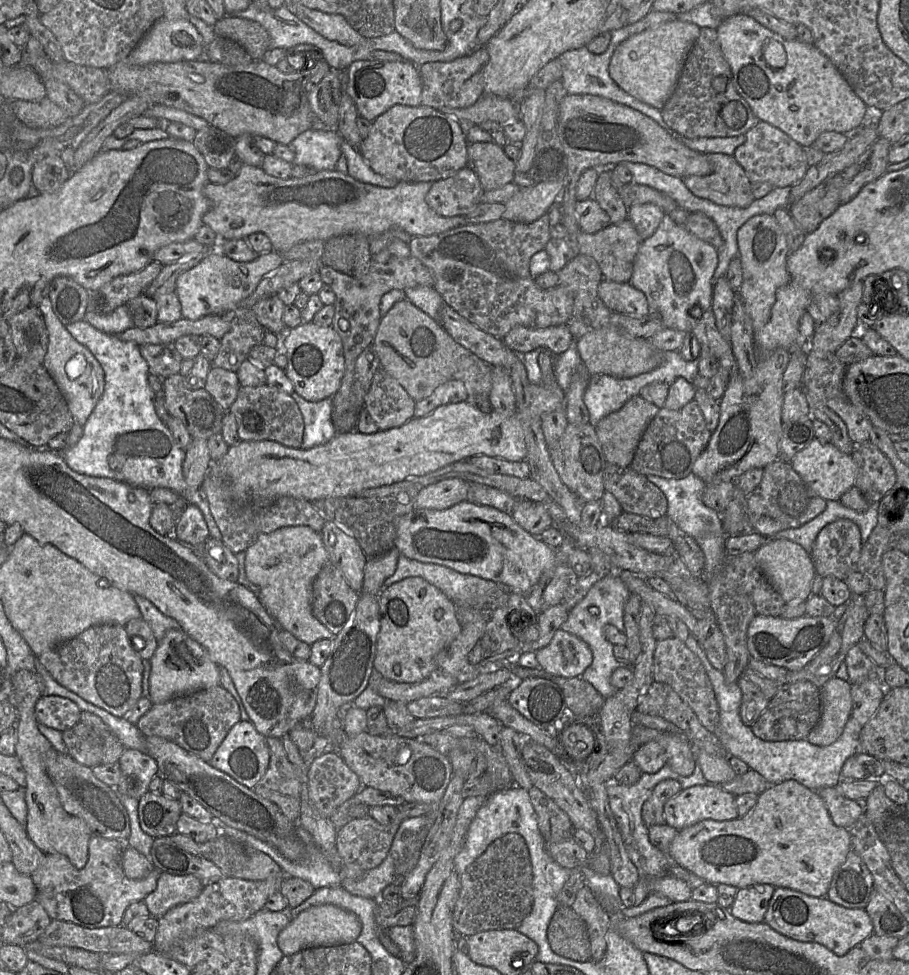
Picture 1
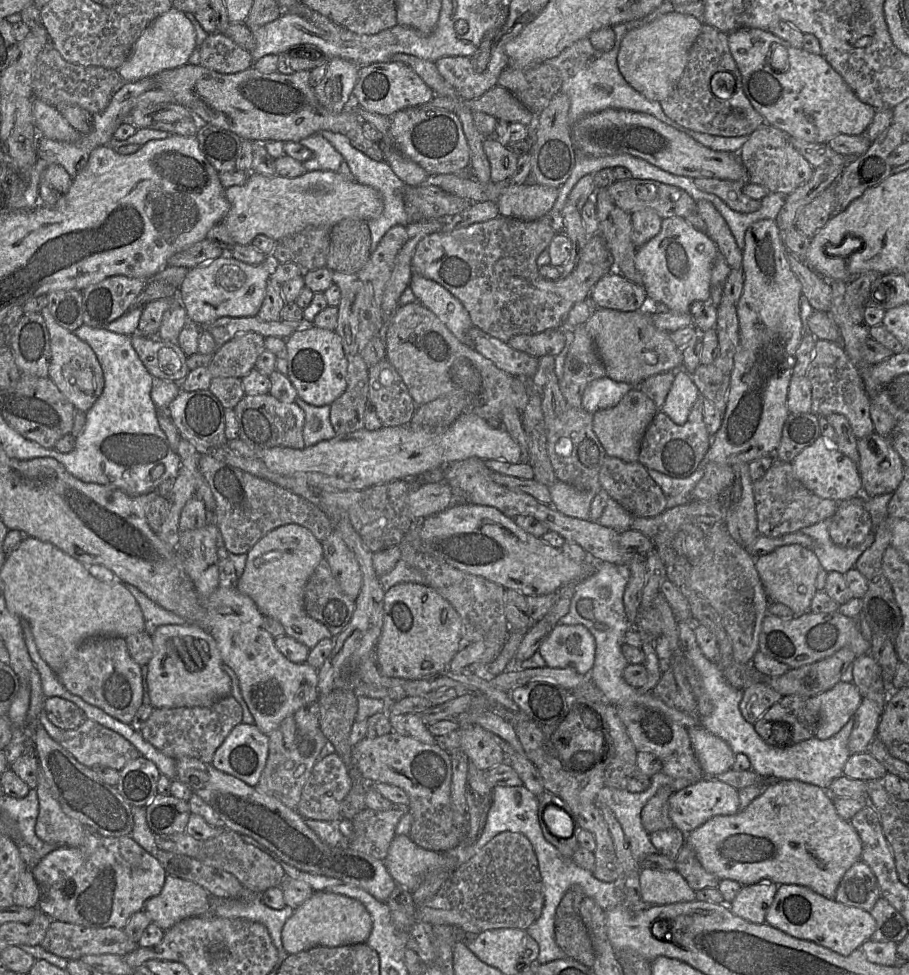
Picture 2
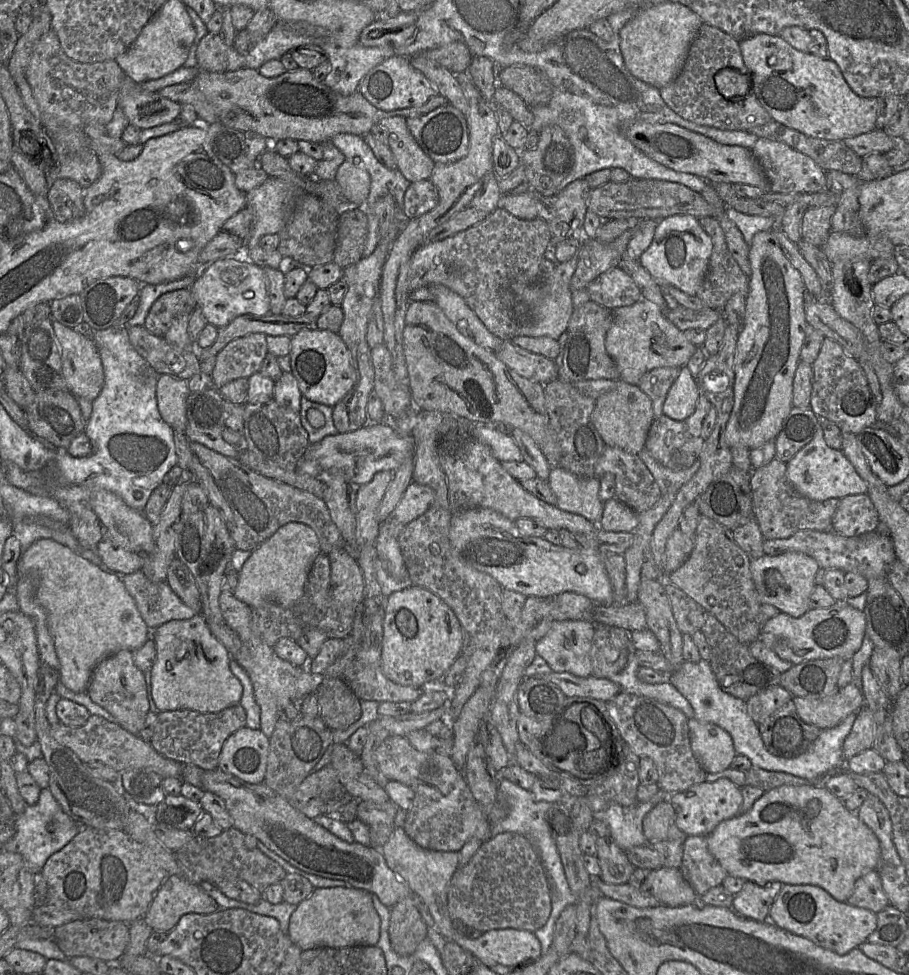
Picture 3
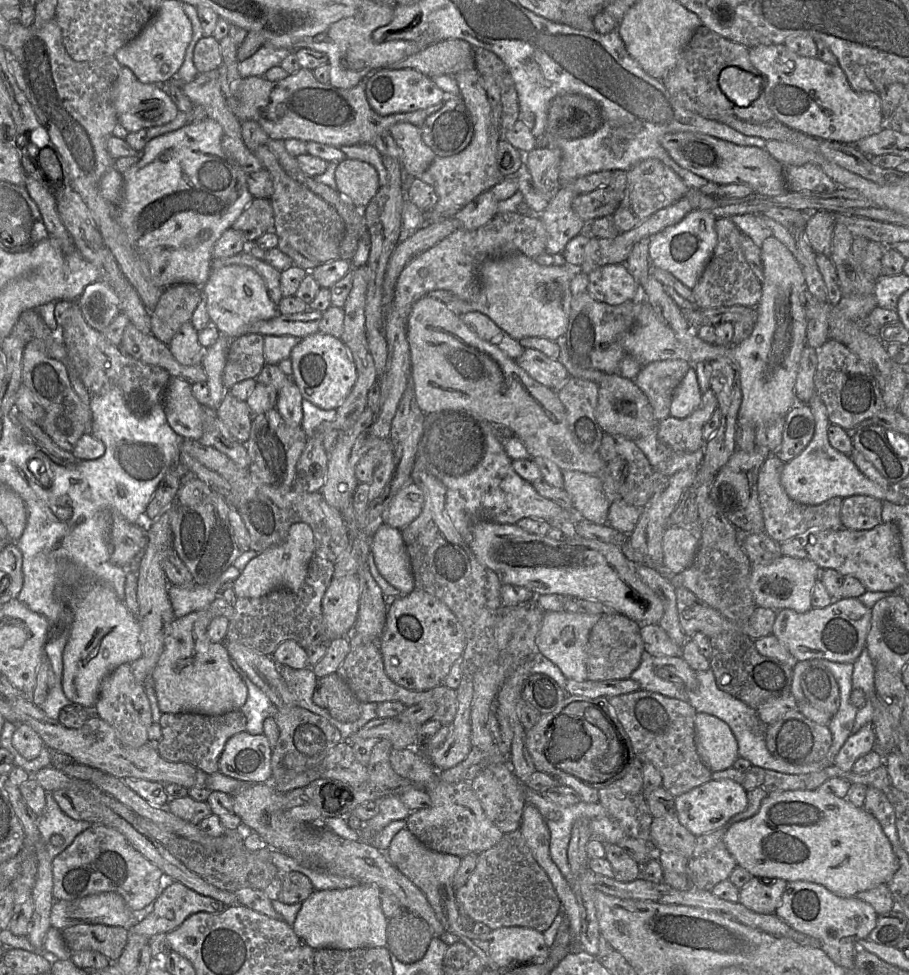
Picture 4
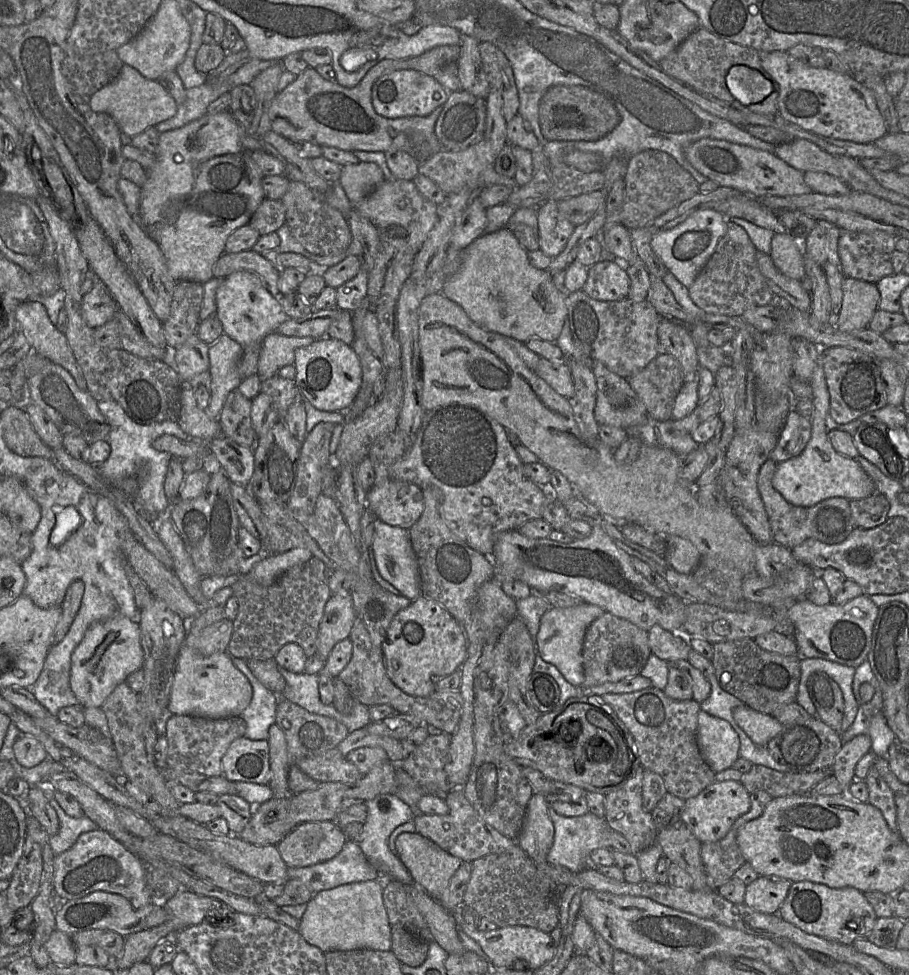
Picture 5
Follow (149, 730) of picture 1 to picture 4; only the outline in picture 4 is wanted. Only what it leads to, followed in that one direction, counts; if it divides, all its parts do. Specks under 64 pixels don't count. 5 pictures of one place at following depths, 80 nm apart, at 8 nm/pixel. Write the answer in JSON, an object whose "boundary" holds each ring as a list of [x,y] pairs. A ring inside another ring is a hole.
{"boundary":[[[240,710],[210,716],[196,713],[162,713],[159,725],[161,739],[157,746],[159,755],[167,761],[191,765],[206,774],[219,770],[219,760],[227,741],[246,731],[246,717]]]}

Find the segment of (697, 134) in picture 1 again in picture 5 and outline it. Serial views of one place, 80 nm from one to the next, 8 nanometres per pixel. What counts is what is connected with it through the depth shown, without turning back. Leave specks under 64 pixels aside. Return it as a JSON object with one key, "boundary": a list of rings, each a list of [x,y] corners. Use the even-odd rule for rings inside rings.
{"boundary":[[[699,27],[660,63],[661,69],[670,77],[692,88],[696,92],[724,101],[732,107],[760,115],[778,113],[778,93],[775,89],[763,101],[751,105],[741,104],[729,91],[725,77],[734,65],[744,65],[758,70],[765,77],[769,75],[761,65],[761,54],[756,49],[724,40],[703,27]]]}

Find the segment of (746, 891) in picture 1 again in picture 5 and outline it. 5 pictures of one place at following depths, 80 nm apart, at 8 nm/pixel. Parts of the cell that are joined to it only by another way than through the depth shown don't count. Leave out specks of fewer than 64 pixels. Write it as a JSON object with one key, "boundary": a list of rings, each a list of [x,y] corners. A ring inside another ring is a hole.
{"boundary":[[[759,876],[746,886],[743,903],[761,913],[778,913],[791,883],[783,877]]]}

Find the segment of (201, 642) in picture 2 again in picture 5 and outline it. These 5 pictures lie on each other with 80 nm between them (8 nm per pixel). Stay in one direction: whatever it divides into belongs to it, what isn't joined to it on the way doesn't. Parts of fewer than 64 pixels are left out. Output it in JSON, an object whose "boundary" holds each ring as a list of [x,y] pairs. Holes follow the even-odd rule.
{"boundary":[[[211,604],[188,621],[185,641],[180,648],[167,710],[172,715],[190,715],[207,719],[241,716],[252,699],[252,686],[238,670],[228,652],[204,656],[196,650],[196,640],[202,630],[226,618],[224,606]]]}

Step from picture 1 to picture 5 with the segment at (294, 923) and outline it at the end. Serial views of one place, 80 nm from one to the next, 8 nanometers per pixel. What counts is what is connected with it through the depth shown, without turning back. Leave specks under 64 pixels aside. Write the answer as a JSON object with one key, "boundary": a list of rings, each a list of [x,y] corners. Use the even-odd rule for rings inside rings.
{"boundary":[[[383,880],[340,885],[312,896],[300,919],[298,933],[324,953],[332,951],[391,951],[391,925],[383,901]]]}

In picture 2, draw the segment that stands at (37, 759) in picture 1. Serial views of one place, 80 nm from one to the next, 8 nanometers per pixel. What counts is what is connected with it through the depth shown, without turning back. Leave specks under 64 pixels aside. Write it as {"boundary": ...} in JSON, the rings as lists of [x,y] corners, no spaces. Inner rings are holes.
{"boundary":[[[41,769],[35,789],[39,802],[39,813],[35,825],[36,835],[41,840],[59,847],[81,845],[86,828],[79,821],[64,813],[59,802],[48,789]]]}

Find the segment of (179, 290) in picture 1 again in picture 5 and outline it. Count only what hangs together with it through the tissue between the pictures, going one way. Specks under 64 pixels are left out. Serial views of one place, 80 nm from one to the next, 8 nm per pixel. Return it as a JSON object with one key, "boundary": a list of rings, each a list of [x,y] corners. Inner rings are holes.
{"boundary":[[[247,271],[234,272],[221,280],[216,291],[216,306],[216,317],[222,324],[224,334],[243,347],[262,344],[266,335],[276,332],[289,319],[282,310],[279,298],[264,287],[258,276]]]}

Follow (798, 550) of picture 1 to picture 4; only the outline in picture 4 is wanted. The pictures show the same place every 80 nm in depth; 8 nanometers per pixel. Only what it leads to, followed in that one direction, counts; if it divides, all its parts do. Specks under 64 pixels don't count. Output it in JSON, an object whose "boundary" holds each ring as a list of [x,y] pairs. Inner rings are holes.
{"boundary":[[[781,556],[768,564],[751,565],[749,588],[756,607],[770,608],[776,612],[791,609],[805,613],[811,607],[811,593],[816,582],[818,566],[811,560]]]}

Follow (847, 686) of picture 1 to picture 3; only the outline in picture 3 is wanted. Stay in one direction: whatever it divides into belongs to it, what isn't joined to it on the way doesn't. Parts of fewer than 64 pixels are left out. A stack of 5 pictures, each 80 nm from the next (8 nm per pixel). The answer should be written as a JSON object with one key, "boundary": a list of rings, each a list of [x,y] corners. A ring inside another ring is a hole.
{"boundary":[[[852,682],[824,698],[793,696],[792,700],[800,718],[821,730],[837,726],[848,715],[856,713],[865,705],[863,694]]]}

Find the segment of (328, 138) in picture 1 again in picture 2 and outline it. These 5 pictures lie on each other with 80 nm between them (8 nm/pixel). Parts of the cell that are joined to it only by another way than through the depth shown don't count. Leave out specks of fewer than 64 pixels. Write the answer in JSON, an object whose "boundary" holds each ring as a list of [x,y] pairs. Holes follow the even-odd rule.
{"boundary":[[[321,133],[301,139],[299,143],[313,153],[310,159],[303,162],[306,172],[338,172],[344,158]]]}

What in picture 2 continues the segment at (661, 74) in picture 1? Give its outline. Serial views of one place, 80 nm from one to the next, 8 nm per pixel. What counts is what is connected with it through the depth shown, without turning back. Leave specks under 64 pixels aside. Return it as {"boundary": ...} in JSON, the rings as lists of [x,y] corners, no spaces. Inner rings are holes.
{"boundary":[[[671,12],[629,31],[622,39],[617,56],[621,75],[647,99],[662,102],[674,90],[688,62],[689,50],[703,23],[688,14]]]}

